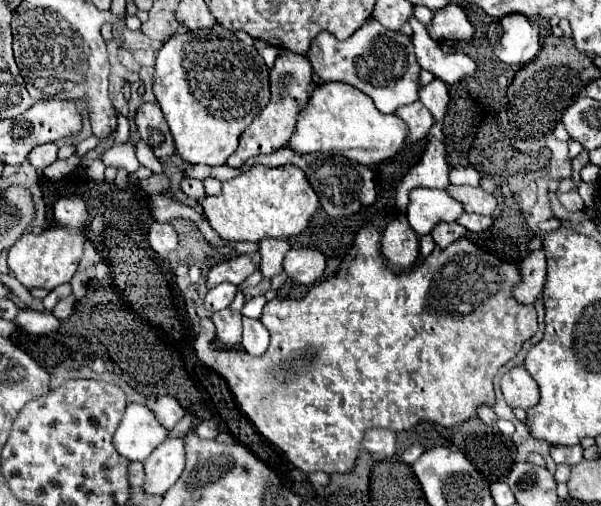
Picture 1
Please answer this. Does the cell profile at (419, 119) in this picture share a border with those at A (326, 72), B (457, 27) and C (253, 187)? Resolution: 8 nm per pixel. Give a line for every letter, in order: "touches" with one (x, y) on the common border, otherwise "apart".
A: touches (406, 104)
B: apart
C: apart

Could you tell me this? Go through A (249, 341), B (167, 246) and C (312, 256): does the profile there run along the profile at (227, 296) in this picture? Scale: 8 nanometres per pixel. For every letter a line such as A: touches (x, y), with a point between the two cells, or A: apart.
A: apart
B: apart
C: apart

